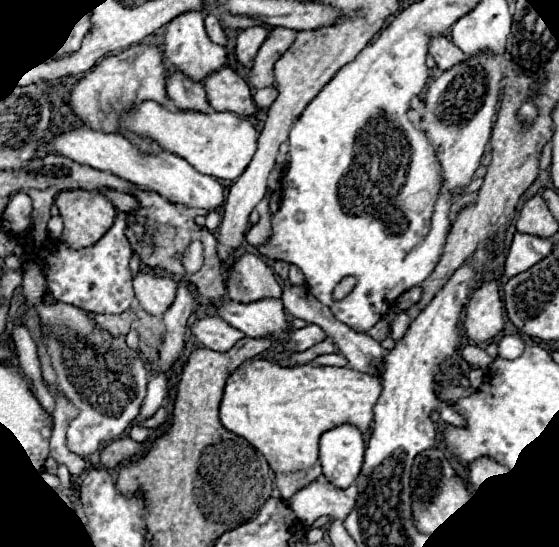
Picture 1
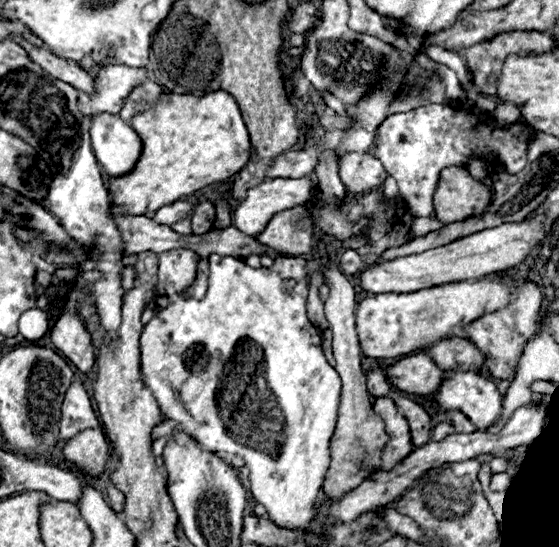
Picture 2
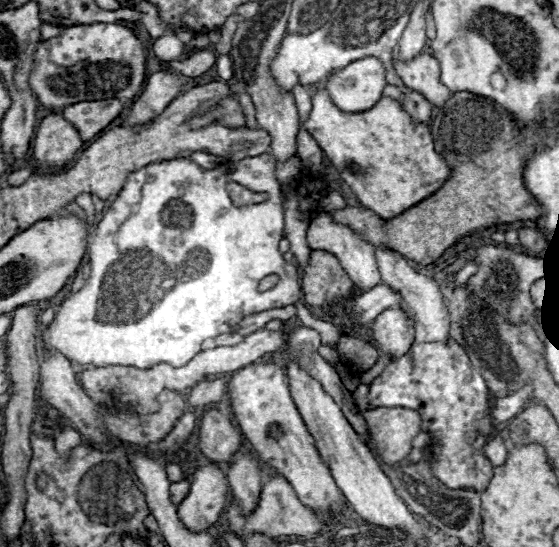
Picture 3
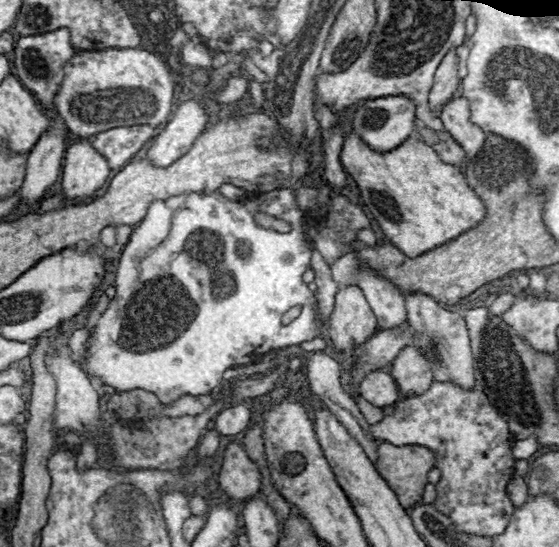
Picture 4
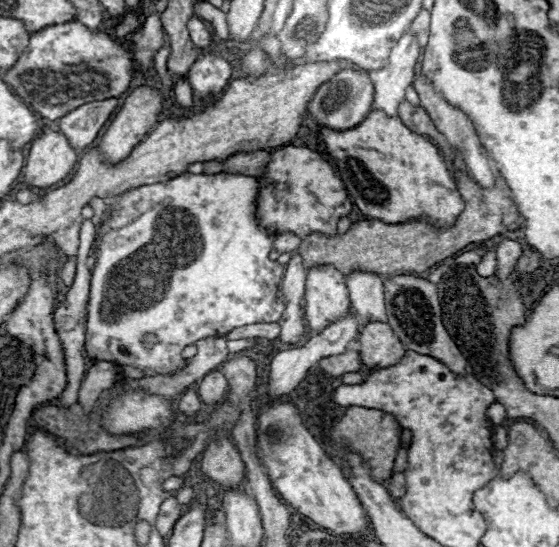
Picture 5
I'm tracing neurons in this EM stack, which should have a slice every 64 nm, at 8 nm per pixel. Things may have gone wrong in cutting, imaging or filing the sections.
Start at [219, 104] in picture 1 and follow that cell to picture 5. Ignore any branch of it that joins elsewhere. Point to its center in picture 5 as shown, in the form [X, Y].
[222, 462]

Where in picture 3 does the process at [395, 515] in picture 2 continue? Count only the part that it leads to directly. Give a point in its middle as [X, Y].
[69, 438]

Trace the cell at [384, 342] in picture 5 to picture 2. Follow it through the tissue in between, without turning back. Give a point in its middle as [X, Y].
[359, 172]

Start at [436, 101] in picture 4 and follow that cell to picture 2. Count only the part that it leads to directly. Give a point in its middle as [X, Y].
[59, 67]

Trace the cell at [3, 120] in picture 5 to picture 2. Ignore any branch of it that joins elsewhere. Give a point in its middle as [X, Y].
[12, 536]

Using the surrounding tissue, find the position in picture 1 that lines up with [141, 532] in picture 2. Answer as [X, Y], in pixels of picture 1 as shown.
[540, 113]

